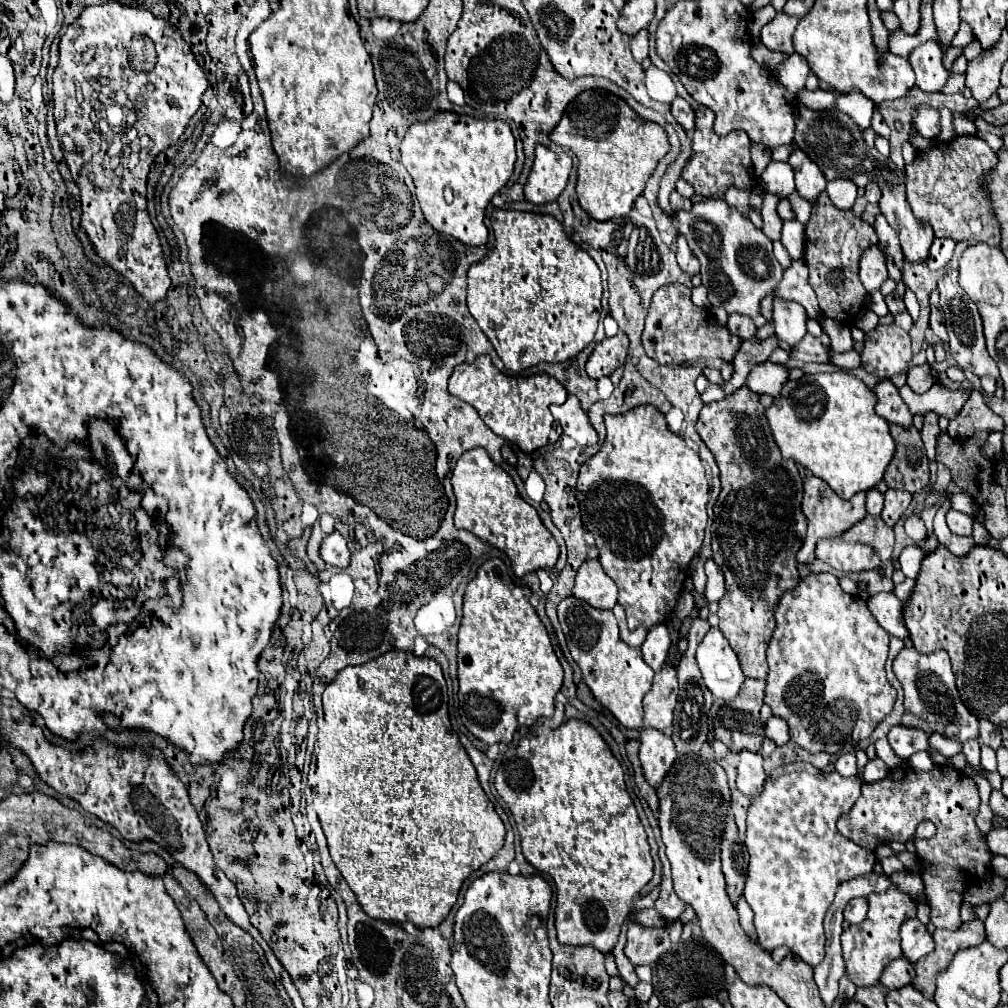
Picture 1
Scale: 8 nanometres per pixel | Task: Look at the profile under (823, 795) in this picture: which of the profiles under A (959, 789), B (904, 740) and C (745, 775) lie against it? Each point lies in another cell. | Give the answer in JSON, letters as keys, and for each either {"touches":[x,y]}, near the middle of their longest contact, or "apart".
{"A":{"touches":[846,814]},"B":"apart","C":{"touches":[761,787]}}

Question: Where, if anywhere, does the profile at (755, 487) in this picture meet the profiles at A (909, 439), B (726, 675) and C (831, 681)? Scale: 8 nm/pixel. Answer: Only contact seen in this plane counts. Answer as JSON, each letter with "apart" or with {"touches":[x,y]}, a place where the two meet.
{"A":"apart","B":{"touches":[733,650]},"C":{"touches":[775,628]}}

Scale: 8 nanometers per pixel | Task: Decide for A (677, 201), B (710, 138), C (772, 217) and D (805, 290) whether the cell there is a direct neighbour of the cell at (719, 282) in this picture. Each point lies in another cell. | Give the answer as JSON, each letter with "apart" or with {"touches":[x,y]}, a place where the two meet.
{"A":{"touches":[684,209]},"B":{"touches":[713,195]},"C":{"touches":[767,236]},"D":{"touches":[778,282]}}

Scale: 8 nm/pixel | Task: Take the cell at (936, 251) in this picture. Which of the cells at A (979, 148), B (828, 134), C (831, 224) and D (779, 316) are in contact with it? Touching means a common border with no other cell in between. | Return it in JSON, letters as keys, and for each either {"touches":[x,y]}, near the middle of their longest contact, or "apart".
{"A":{"touches":[946,237]},"B":{"touches":[929,250]},"C":"apart","D":"apart"}

